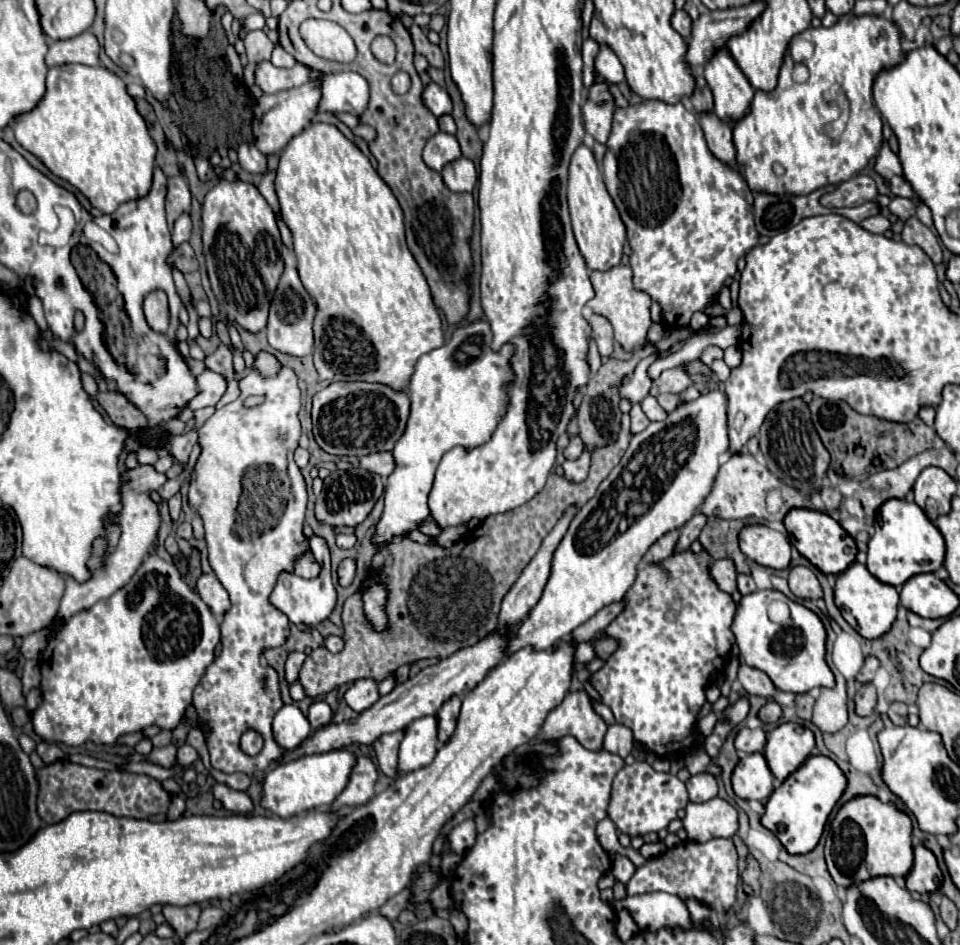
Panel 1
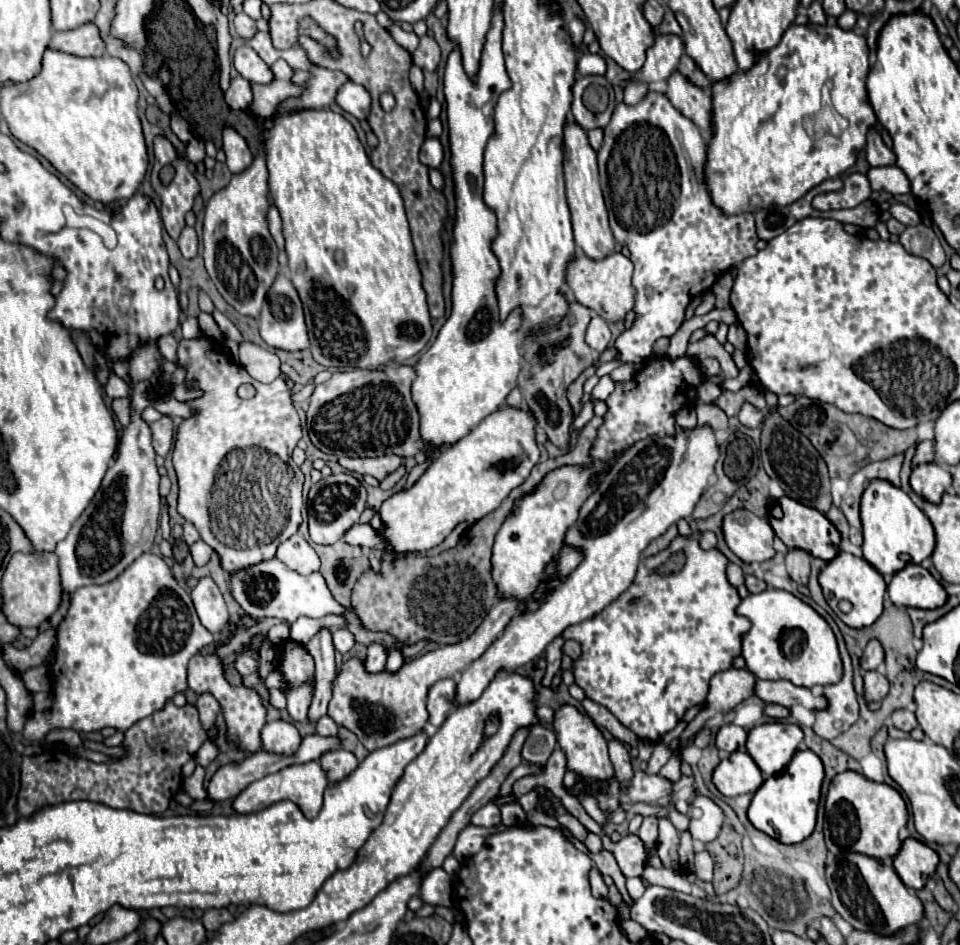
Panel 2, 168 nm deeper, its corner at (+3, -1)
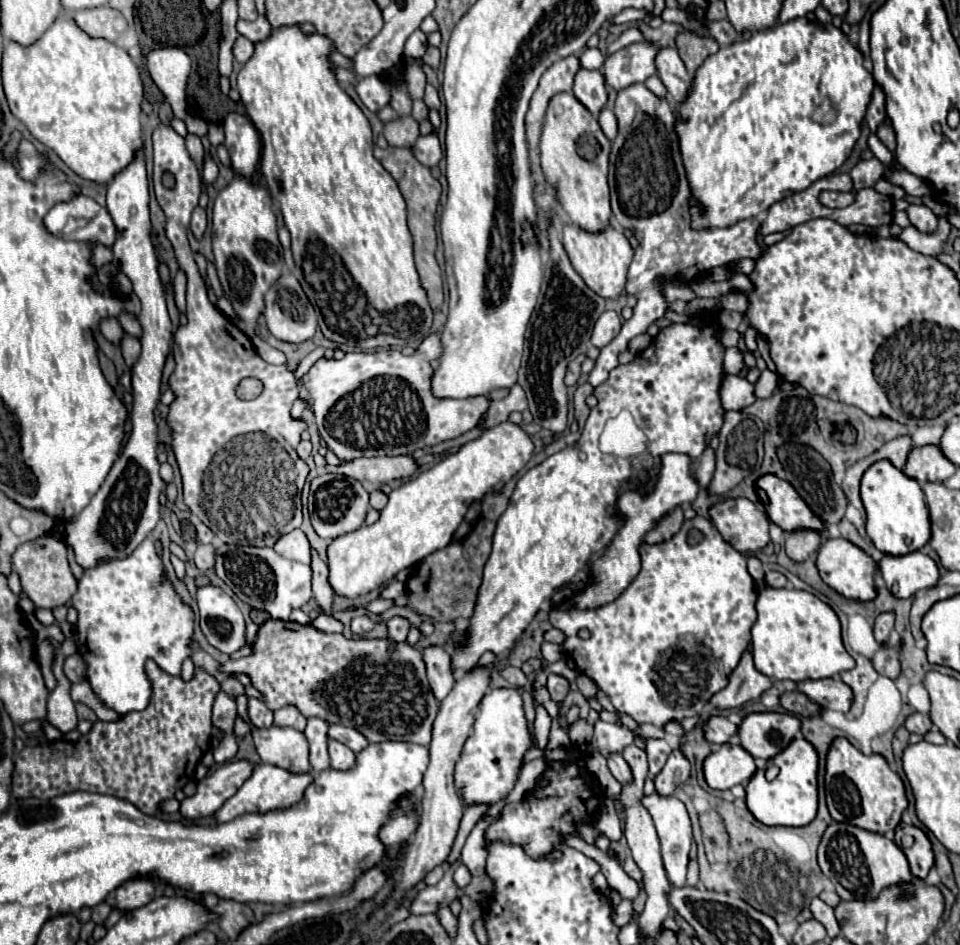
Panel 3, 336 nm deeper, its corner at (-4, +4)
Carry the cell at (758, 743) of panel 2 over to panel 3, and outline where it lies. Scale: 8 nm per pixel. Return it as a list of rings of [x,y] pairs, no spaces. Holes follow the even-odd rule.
[[[751,713],[739,725],[739,741],[757,759],[773,759],[801,733],[801,721],[789,713]]]

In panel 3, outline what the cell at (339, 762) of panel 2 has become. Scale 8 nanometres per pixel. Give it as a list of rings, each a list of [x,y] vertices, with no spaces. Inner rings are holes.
[[[329,741],[329,757],[331,757],[331,767],[339,769],[339,771],[347,771],[355,765],[355,753],[345,747],[339,741]]]

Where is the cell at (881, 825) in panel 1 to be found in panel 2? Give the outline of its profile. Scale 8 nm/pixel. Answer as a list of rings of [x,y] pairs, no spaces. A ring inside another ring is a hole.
[[[844,770],[832,778],[824,806],[824,834],[828,850],[834,852],[834,848],[846,848],[874,856],[876,860],[894,858],[898,854],[902,846],[898,832],[908,822],[908,810],[896,788],[882,782],[872,782],[854,770]]]

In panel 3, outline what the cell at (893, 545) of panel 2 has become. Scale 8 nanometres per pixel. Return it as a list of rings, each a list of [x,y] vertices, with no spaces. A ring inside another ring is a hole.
[[[877,461],[861,479],[861,499],[867,511],[867,535],[873,545],[893,557],[901,557],[913,551],[919,551],[931,539],[929,509],[923,497],[921,487],[915,479],[903,475],[889,461]]]

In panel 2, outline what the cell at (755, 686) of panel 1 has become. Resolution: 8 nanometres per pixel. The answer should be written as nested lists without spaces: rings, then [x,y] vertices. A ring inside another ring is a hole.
[[[758,680],[756,694],[768,704],[772,702],[772,704],[780,704],[786,708],[790,708],[794,704],[802,704],[808,710],[826,710],[826,706],[828,706],[826,696],[814,696],[808,688],[794,686],[788,680],[776,680],[776,682]]]

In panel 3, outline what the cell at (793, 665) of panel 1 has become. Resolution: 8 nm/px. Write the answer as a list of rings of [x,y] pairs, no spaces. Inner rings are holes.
[[[765,587],[757,597],[757,621],[751,629],[755,669],[779,681],[825,679],[855,667],[841,639],[841,623],[835,611],[819,597],[799,589]]]

